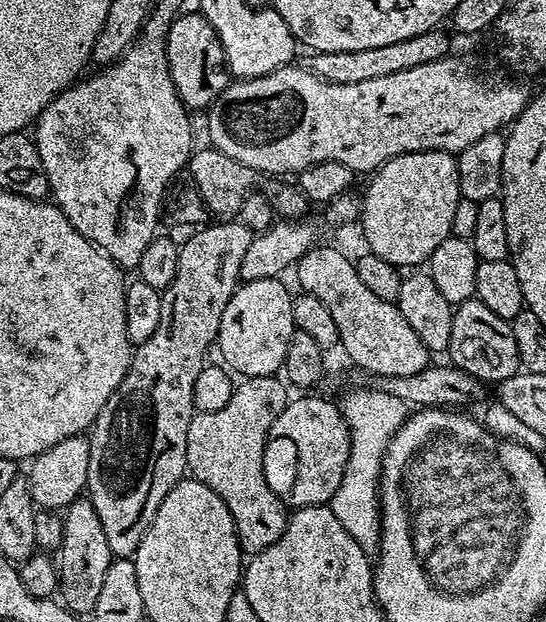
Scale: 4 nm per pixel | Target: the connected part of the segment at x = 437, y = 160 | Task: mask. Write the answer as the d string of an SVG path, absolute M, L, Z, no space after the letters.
M423 150L422 152L410 152L402 156L394 156L386 164L382 164L371 175L372 178L368 182L368 187L364 190L364 198L360 202L360 212L358 215L358 223L360 222L360 230L364 233L364 242L367 249L374 256L378 256L382 260L386 260L390 264L394 264L397 268L405 268L404 266L412 266L408 268L416 268L419 264L427 263L428 257L434 252L434 248L438 248L438 244L442 244L442 240L452 237L452 225L454 224L454 208L458 208L460 203L460 185L458 184L458 164L456 163L455 154L447 154L441 150Z

